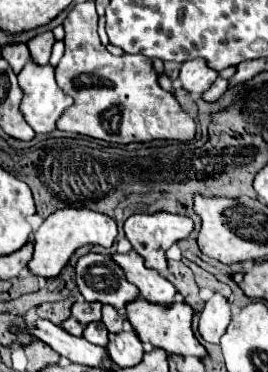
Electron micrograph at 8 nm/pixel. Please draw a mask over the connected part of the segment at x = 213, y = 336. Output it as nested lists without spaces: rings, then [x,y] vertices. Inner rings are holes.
[[[214,293],[206,301],[206,307],[202,309],[200,325],[198,325],[200,335],[210,343],[218,343],[230,323],[230,315],[232,315],[230,301],[222,293]]]

